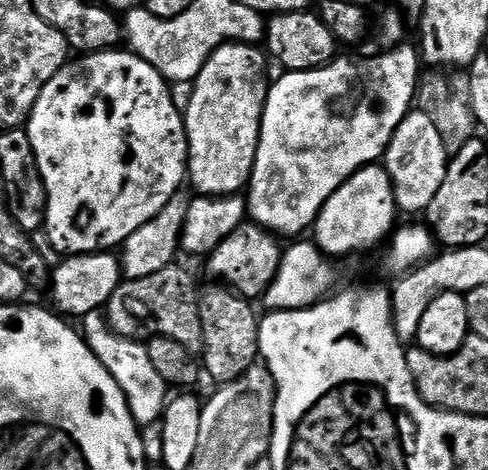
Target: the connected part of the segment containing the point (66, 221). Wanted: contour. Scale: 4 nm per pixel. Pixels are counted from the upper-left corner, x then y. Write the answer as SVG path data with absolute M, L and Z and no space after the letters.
M131 50L121 51L91 52L70 59L57 71L55 78L51 78L47 86L43 86L27 121L31 146L35 150L39 174L43 178L47 194L43 232L60 254L84 254L120 249L125 240L131 238L135 230L139 230L139 226L151 222L151 218L155 218L155 214L159 214L159 210L163 210L163 206L167 206L167 202L171 202L171 198L182 191L181 183L184 185L187 180L189 143L185 137L185 117L175 106L170 85L143 58L139 58Z

